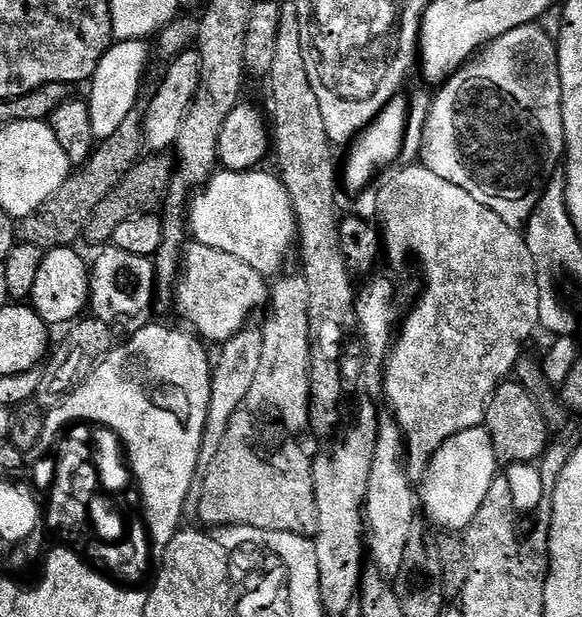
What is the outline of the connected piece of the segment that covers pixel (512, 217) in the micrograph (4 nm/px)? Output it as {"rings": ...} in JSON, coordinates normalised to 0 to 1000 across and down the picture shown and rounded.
{"rings":[[[924,37],[893,41],[893,47],[880,47],[880,53],[866,53],[866,60],[837,70],[820,92],[809,96],[782,122],[775,122],[771,128],[765,130],[758,136],[756,146],[759,149],[749,157],[744,156],[742,165],[737,169],[732,207],[727,209],[723,263],[730,266],[730,271],[749,280],[751,285],[763,287],[765,292],[787,300],[797,310],[808,313],[811,319],[818,319],[818,326],[825,326],[825,332],[845,339],[845,345],[859,350],[875,368],[902,370],[931,314],[938,311],[938,301],[945,298],[947,290],[960,282],[973,248],[969,183],[966,182],[966,139],[962,138],[959,73],[954,58],[950,55],[943,57],[931,45],[931,41]]]}

